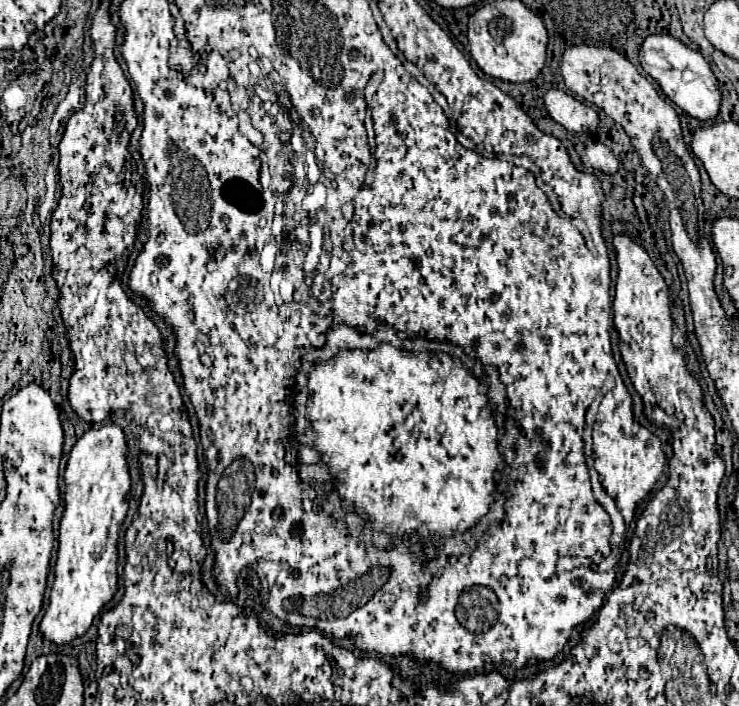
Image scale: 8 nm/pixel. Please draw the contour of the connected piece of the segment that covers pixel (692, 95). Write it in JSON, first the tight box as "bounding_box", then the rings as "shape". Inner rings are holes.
{"bounding_box":[640,34,720,120],"shape":[[[652,34],[640,46],[640,66],[652,76],[662,92],[688,116],[698,120],[712,120],[720,108],[720,90],[714,72],[710,70],[704,56],[670,34]]]}

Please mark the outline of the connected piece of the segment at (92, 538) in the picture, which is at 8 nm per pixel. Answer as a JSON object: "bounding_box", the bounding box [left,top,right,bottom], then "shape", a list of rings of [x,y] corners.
{"bounding_box":[40,422,132,644],"shape":[[[114,422],[84,432],[84,436],[78,438],[78,442],[70,452],[66,472],[64,472],[66,510],[60,522],[60,536],[58,536],[60,548],[58,548],[58,560],[54,570],[56,580],[52,584],[50,606],[40,622],[40,632],[44,634],[46,640],[54,644],[66,644],[76,636],[82,636],[92,626],[92,620],[114,598],[118,590],[118,536],[120,536],[122,522],[126,520],[128,514],[128,494],[132,486],[126,454],[128,454],[126,434]]]}

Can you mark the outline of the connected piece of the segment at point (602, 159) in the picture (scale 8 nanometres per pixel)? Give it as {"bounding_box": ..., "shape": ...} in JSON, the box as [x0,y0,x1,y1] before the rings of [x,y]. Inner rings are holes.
{"bounding_box":[580,142,620,176],"shape":[[[604,142],[588,144],[580,154],[580,162],[584,168],[590,168],[590,170],[604,174],[604,176],[614,176],[620,166],[618,160],[614,158],[612,150],[608,146],[604,146]]]}

